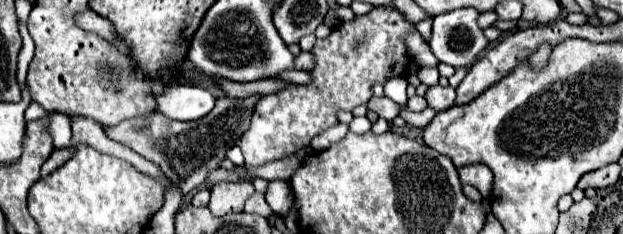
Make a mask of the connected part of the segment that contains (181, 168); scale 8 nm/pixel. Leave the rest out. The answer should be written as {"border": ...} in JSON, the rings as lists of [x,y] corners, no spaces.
{"border":[[[222,96],[216,100],[216,108],[212,112],[208,112],[206,118],[202,120],[194,120],[194,122],[178,122],[178,120],[170,120],[166,116],[162,116],[160,112],[154,112],[150,116],[138,116],[134,120],[124,120],[122,124],[114,126],[114,128],[104,128],[104,132],[108,136],[112,136],[114,142],[120,142],[128,148],[132,148],[134,152],[138,152],[140,156],[144,156],[146,160],[154,162],[158,168],[162,168],[164,176],[168,176],[174,184],[178,184],[182,188],[182,204],[180,204],[180,210],[184,208],[184,198],[194,190],[198,188],[202,182],[206,182],[206,176],[208,172],[212,172],[214,168],[220,166],[220,162],[226,158],[226,152],[228,148],[232,148],[234,144],[238,144],[240,136],[244,134],[244,130],[250,126],[250,116],[252,116],[252,110],[254,110],[254,104],[258,102],[260,96],[250,96],[246,100],[234,100],[234,98],[228,98],[228,96]]]}

